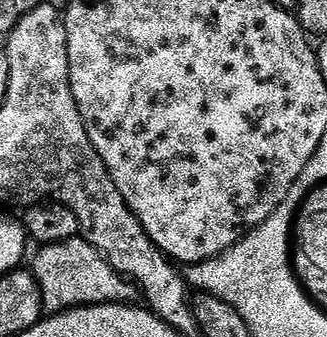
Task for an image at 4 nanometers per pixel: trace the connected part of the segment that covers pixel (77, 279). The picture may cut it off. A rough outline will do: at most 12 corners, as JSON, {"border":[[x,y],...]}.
{"border":[[81,236],[43,246],[43,311],[130,304],[138,287]]}

